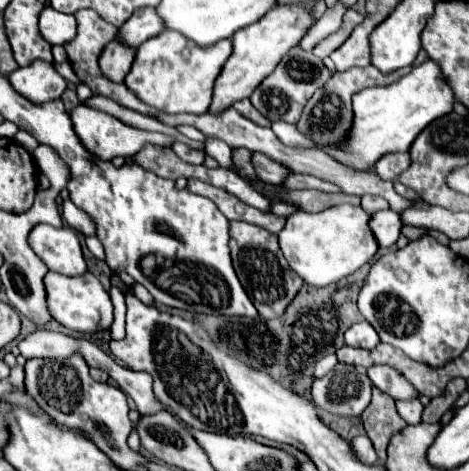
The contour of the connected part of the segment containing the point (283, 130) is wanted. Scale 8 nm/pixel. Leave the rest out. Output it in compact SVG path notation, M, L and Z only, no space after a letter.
M274 121L272 123L272 131L276 133L276 137L284 143L284 145L290 145L290 147L316 147L316 143L302 135L296 125L290 125L290 123L282 123L282 121Z

